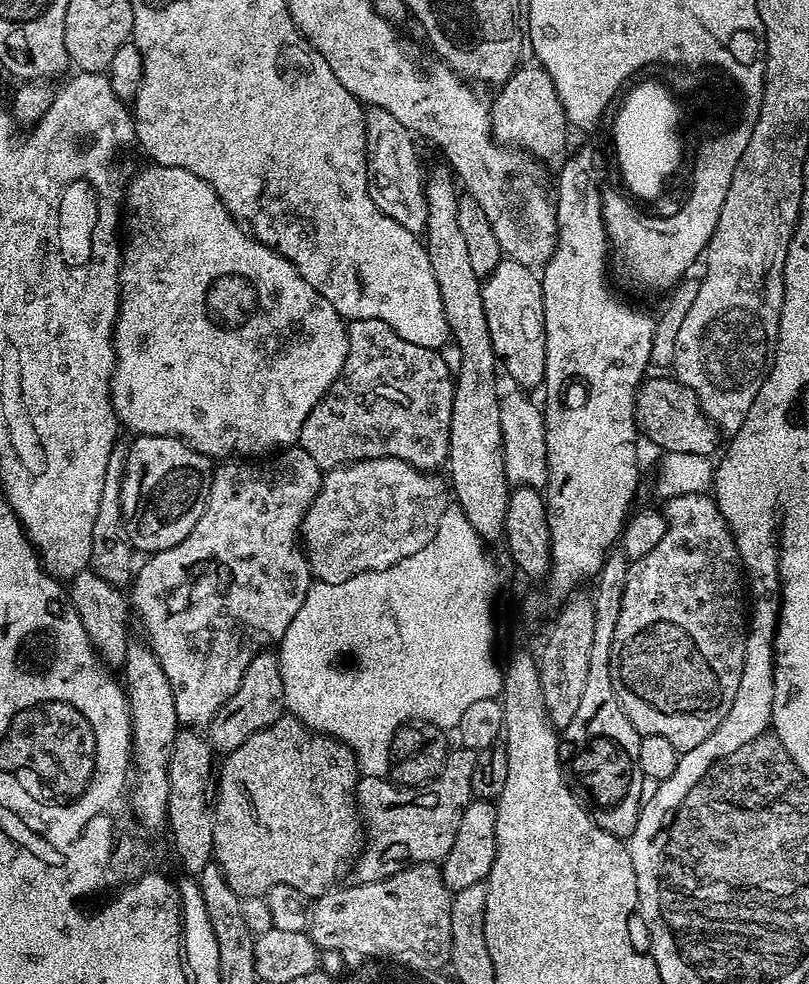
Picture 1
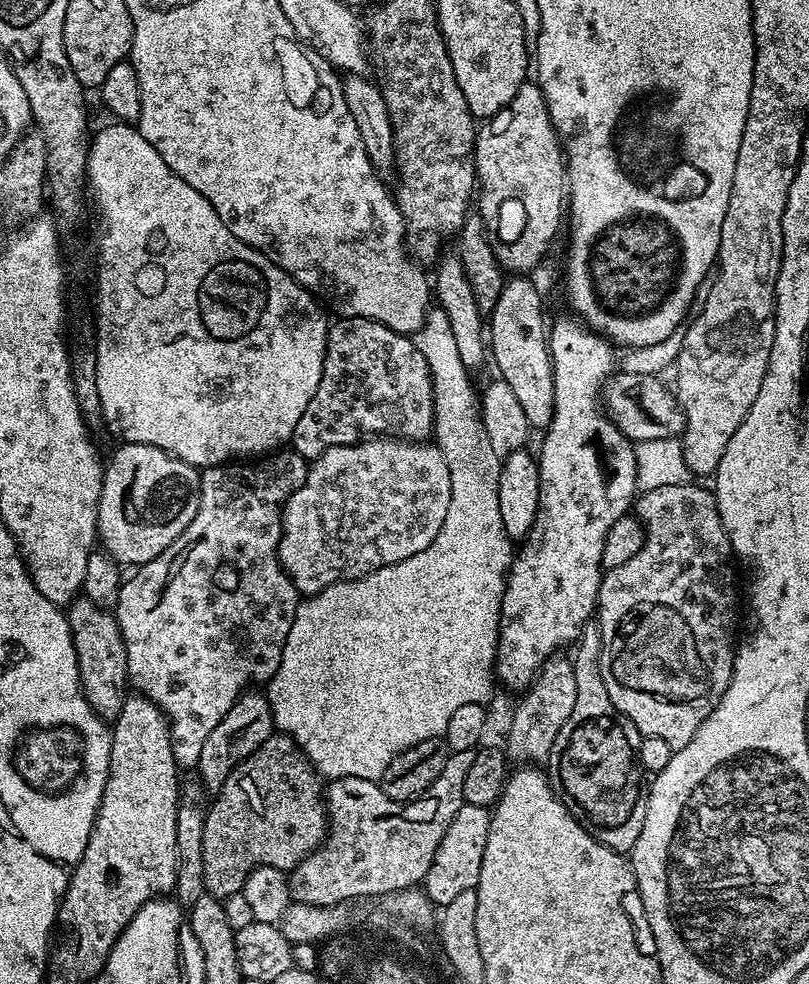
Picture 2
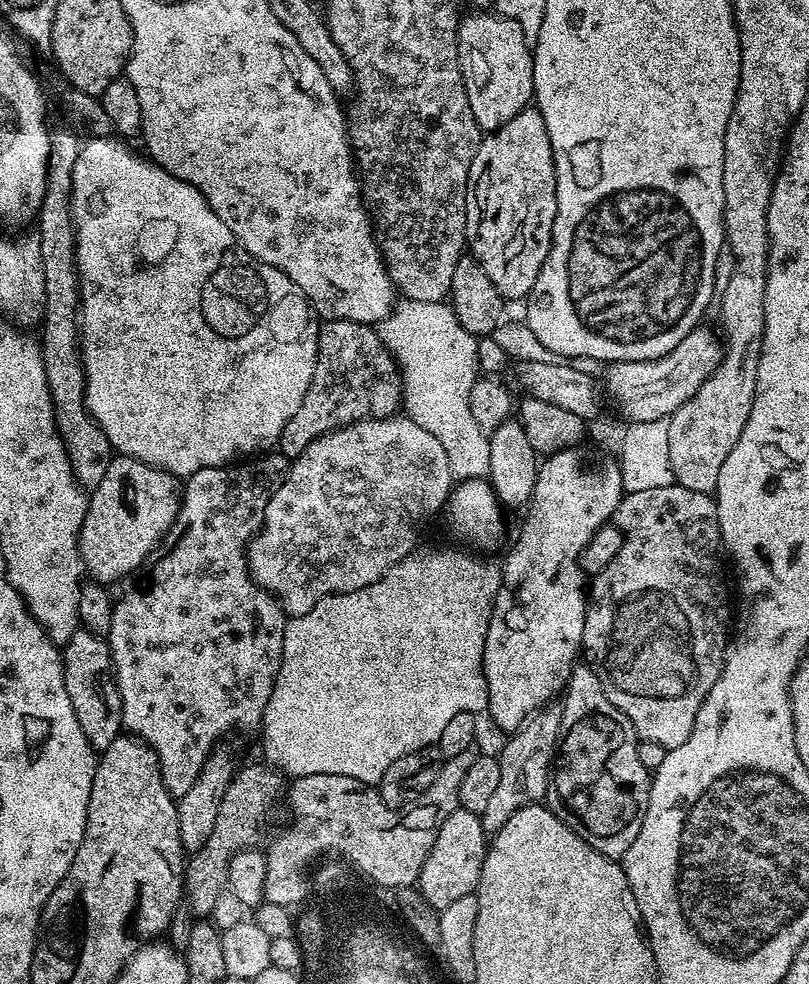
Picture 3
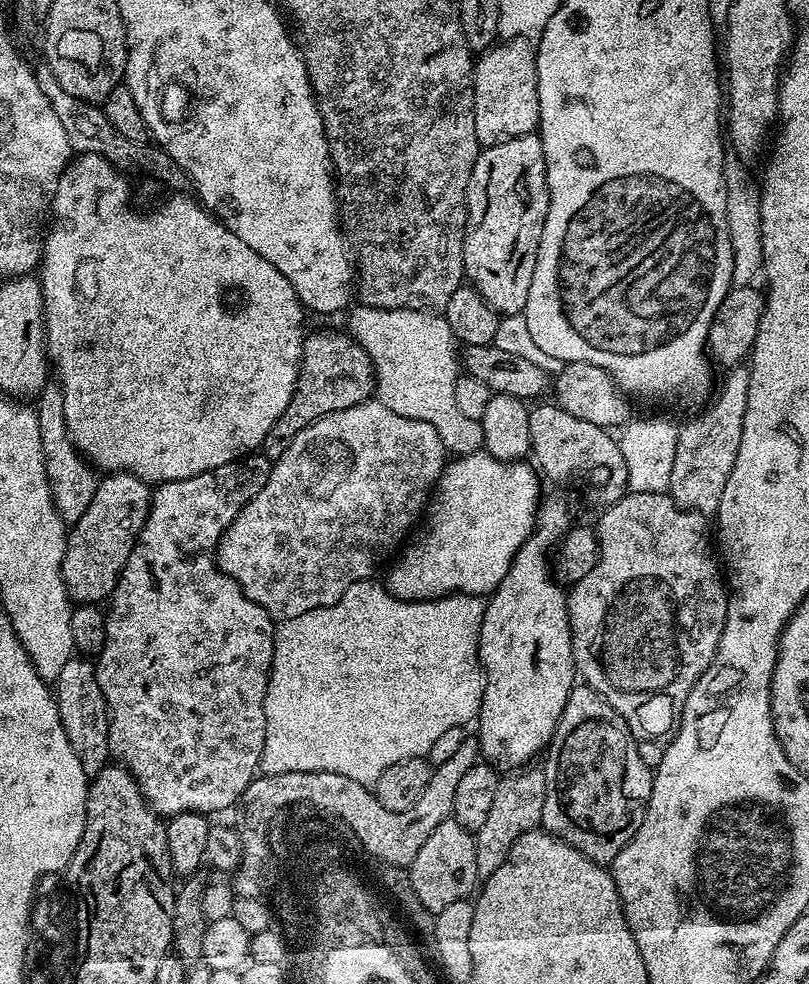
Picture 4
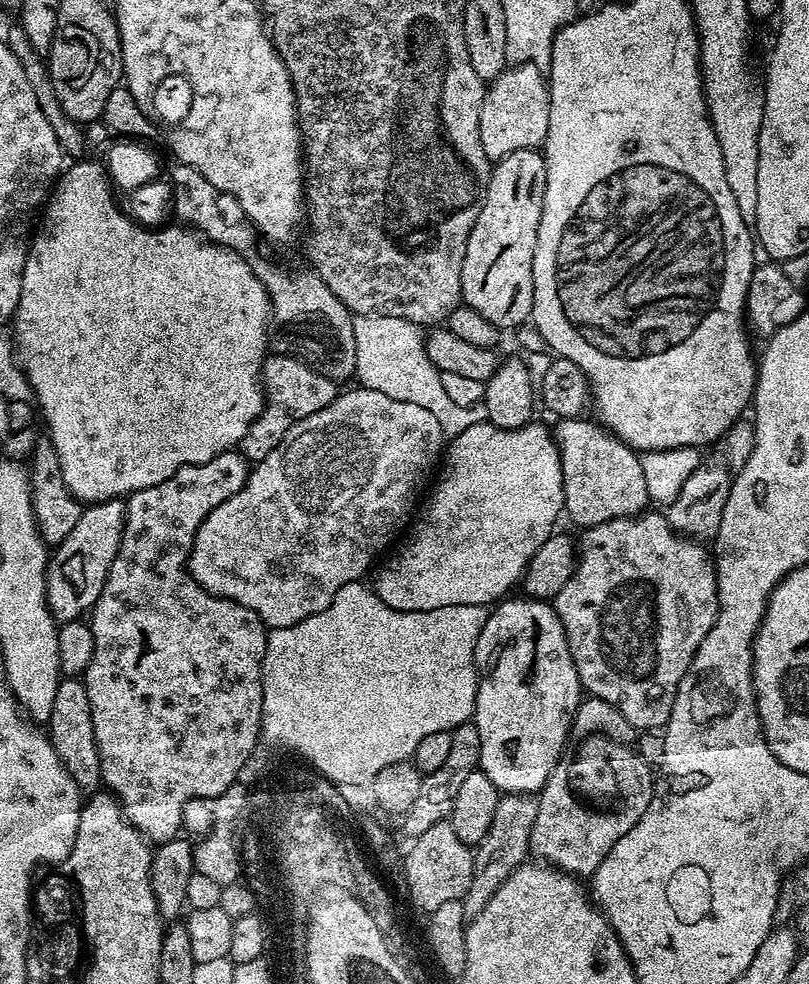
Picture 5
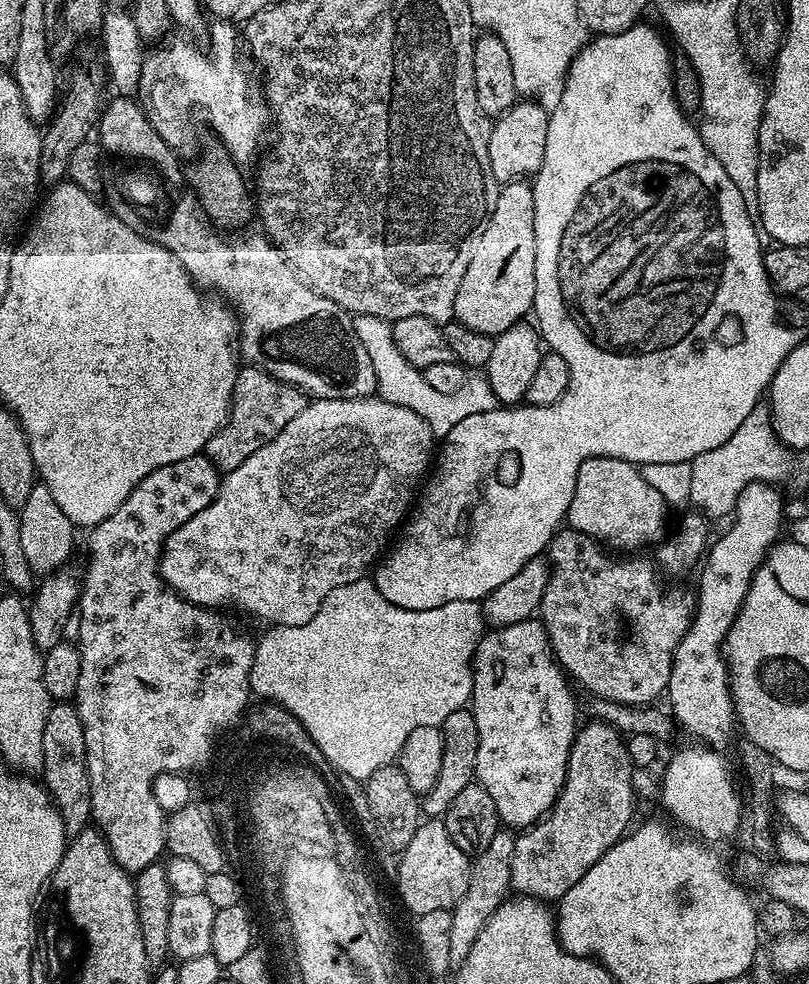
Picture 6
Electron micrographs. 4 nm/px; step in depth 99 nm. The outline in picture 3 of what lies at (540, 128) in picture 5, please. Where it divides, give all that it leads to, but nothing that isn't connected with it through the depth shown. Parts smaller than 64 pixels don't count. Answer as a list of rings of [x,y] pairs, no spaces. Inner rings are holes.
[[[476,10],[473,16],[465,15],[460,22],[458,34],[458,62],[460,72],[464,76],[466,98],[470,98],[470,111],[474,113],[474,122],[478,122],[481,133],[487,134],[495,128],[506,126],[514,114],[522,114],[522,110],[529,107],[534,100],[534,70],[532,69],[533,45],[530,38],[510,18],[493,14],[488,10]]]

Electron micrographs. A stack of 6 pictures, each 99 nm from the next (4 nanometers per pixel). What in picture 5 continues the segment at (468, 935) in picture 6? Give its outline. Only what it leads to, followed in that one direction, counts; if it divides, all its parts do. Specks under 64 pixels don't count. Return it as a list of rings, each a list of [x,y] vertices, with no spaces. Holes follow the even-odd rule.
[[[504,794],[498,802],[498,810],[494,810],[494,822],[490,822],[490,830],[482,842],[474,848],[474,867],[472,881],[468,893],[464,895],[464,915],[471,918],[482,914],[486,902],[510,878],[514,869],[529,859],[530,830],[534,830],[534,818],[538,814],[536,800],[528,794]]]

